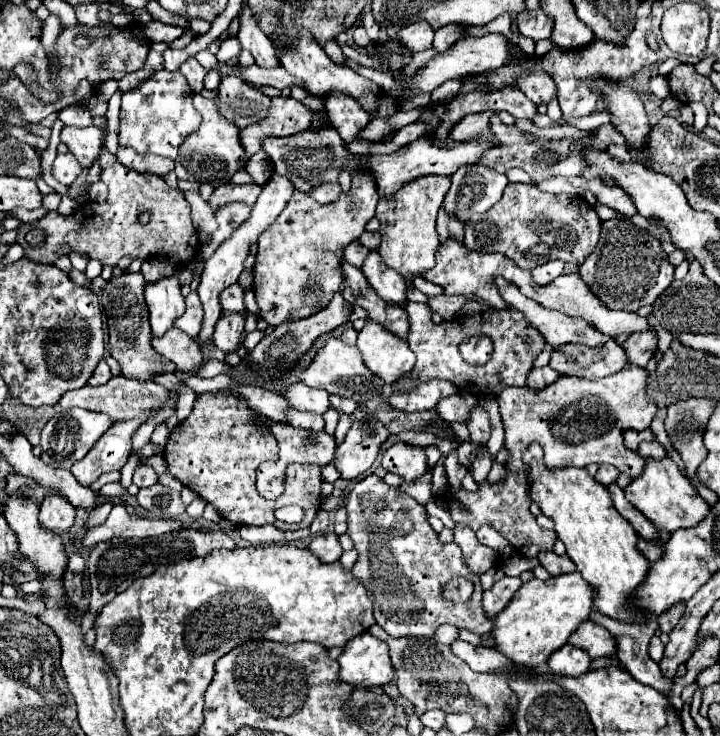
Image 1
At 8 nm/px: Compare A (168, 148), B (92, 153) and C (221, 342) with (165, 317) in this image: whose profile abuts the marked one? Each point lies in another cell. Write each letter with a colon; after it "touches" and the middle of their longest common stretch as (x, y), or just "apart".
A: apart
B: apart
C: apart

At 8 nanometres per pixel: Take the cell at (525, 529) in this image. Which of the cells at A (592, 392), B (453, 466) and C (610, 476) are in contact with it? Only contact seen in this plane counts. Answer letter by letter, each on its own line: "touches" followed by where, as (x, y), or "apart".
A: touches (517, 472)
B: touches (456, 490)
C: apart

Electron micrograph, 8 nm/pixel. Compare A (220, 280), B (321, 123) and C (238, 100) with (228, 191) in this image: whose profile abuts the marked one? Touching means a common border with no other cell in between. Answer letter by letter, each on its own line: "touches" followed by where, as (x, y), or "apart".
A: touches (258, 196)
B: apart
C: apart

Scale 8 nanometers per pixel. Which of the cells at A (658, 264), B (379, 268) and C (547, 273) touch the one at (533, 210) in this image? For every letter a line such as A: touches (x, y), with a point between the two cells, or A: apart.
A: touches (594, 246)
B: apart
C: touches (548, 261)

